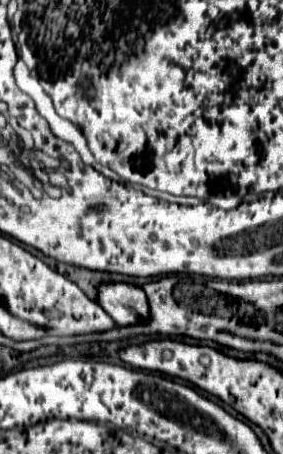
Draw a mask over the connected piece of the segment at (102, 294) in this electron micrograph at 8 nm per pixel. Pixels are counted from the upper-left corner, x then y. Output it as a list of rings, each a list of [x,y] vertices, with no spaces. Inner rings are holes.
[[[103,282],[97,288],[97,304],[119,326],[143,322],[149,314],[145,292],[127,282]]]

